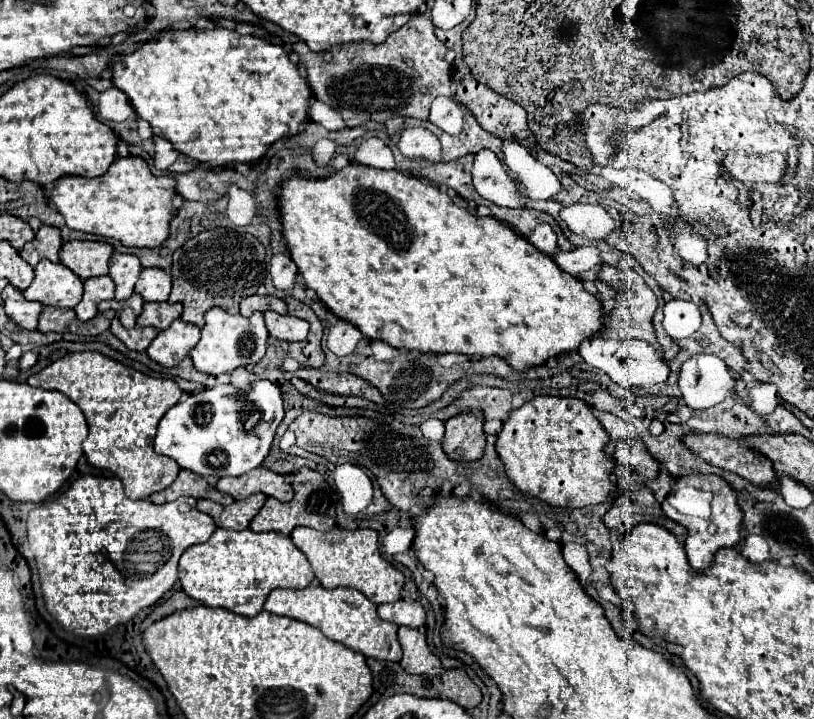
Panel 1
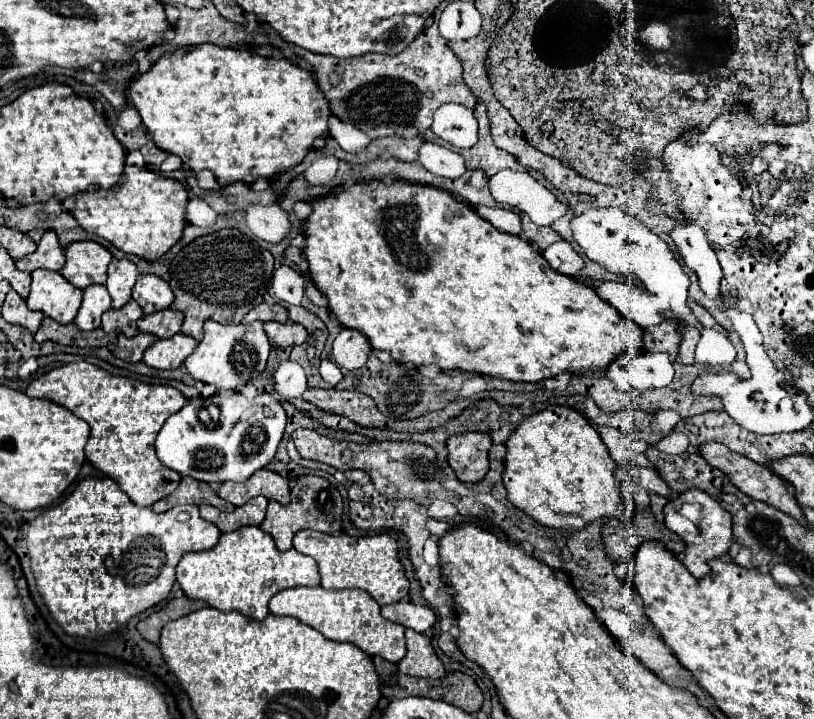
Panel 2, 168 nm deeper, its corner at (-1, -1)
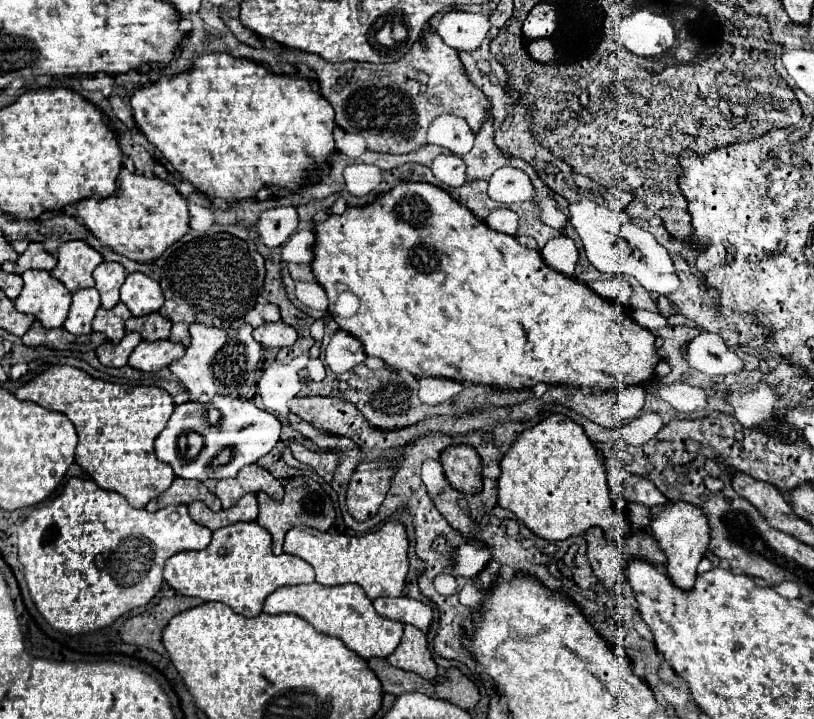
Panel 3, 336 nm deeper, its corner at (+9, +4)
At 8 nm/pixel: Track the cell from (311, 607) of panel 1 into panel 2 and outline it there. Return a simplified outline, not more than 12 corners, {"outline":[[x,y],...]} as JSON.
{"outline":[[284,589],[270,613],[398,663],[404,627],[362,589]]}

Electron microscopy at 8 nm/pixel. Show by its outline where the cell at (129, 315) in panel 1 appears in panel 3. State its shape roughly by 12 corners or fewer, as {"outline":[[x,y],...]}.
{"outline":[[124,302],[112,310],[100,308],[92,330],[118,342],[126,330],[124,322],[132,316]]}

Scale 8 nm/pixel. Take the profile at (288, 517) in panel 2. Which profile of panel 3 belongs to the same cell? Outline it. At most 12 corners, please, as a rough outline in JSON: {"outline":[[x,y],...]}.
{"outline":[[306,476],[288,480],[282,500],[256,494],[256,522],[282,554],[290,528],[326,532],[336,516],[330,496]]}

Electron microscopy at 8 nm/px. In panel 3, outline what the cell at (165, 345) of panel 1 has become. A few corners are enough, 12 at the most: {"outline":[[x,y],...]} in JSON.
{"outline":[[146,342],[134,348],[128,364],[156,372],[184,356],[184,344]]}

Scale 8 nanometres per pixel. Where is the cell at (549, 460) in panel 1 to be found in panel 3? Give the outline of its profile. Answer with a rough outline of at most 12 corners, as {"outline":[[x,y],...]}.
{"outline":[[550,414],[500,460],[534,534],[628,534],[584,428]]}

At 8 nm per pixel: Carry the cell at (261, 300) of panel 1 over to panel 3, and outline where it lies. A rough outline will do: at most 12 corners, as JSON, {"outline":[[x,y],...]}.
{"outline":[[256,304],[244,320],[250,326],[278,322],[274,304]]}

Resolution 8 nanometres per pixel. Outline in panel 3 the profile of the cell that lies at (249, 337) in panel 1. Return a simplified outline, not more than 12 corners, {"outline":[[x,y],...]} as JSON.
{"outline":[[192,324],[170,370],[190,392],[238,396],[262,346],[252,326]]}

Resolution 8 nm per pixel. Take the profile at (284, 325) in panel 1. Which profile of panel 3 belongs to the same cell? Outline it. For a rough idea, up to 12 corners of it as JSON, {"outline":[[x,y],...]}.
{"outline":[[282,320],[266,322],[252,332],[266,348],[292,346],[296,330]]}

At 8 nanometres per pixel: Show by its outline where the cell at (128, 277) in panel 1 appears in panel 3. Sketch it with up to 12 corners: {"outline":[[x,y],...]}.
{"outline":[[102,262],[94,270],[102,308],[120,300],[126,270],[118,262]]}

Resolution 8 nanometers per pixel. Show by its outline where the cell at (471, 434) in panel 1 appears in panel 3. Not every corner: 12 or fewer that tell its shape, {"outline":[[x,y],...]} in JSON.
{"outline":[[468,444],[440,454],[452,488],[474,494],[482,488],[482,460]]}

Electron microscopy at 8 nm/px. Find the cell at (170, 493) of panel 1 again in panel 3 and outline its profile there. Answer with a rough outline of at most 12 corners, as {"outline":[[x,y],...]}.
{"outline":[[176,478],[166,492],[146,504],[148,512],[164,506],[204,502],[214,512],[218,500],[202,482]]}

